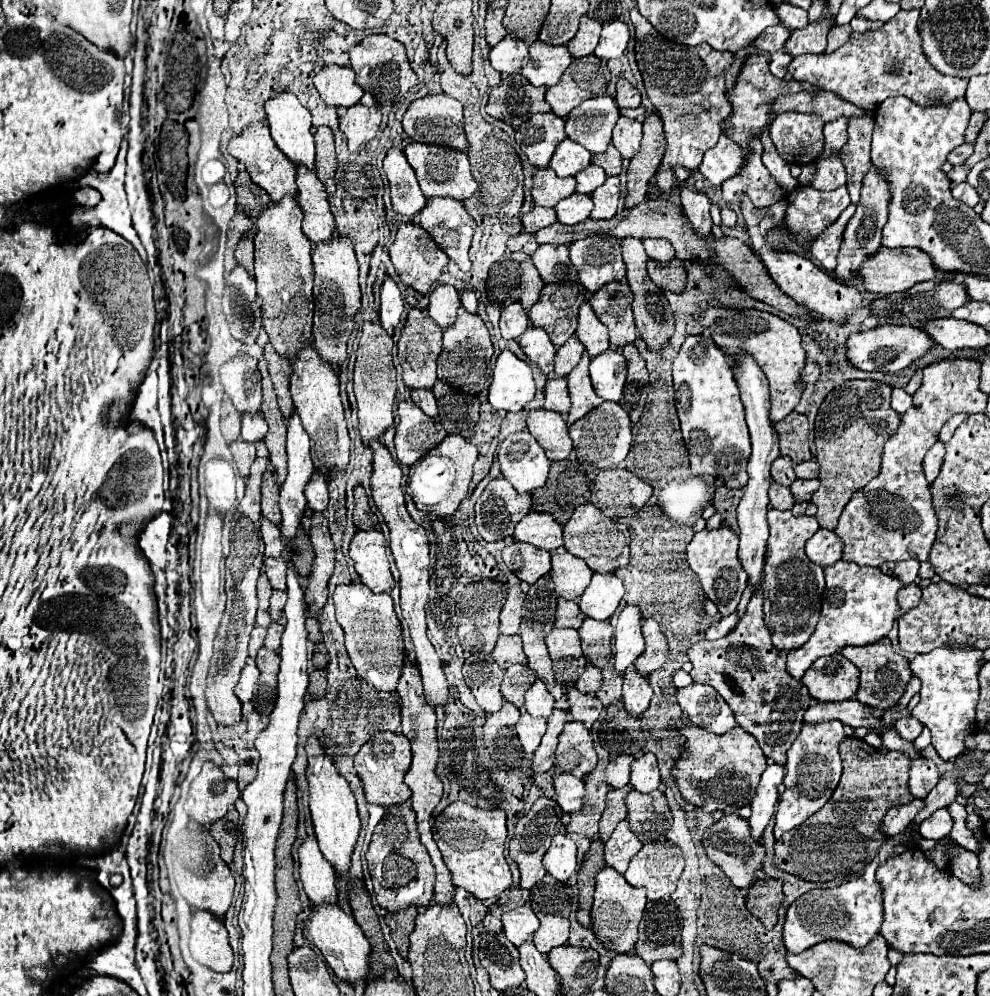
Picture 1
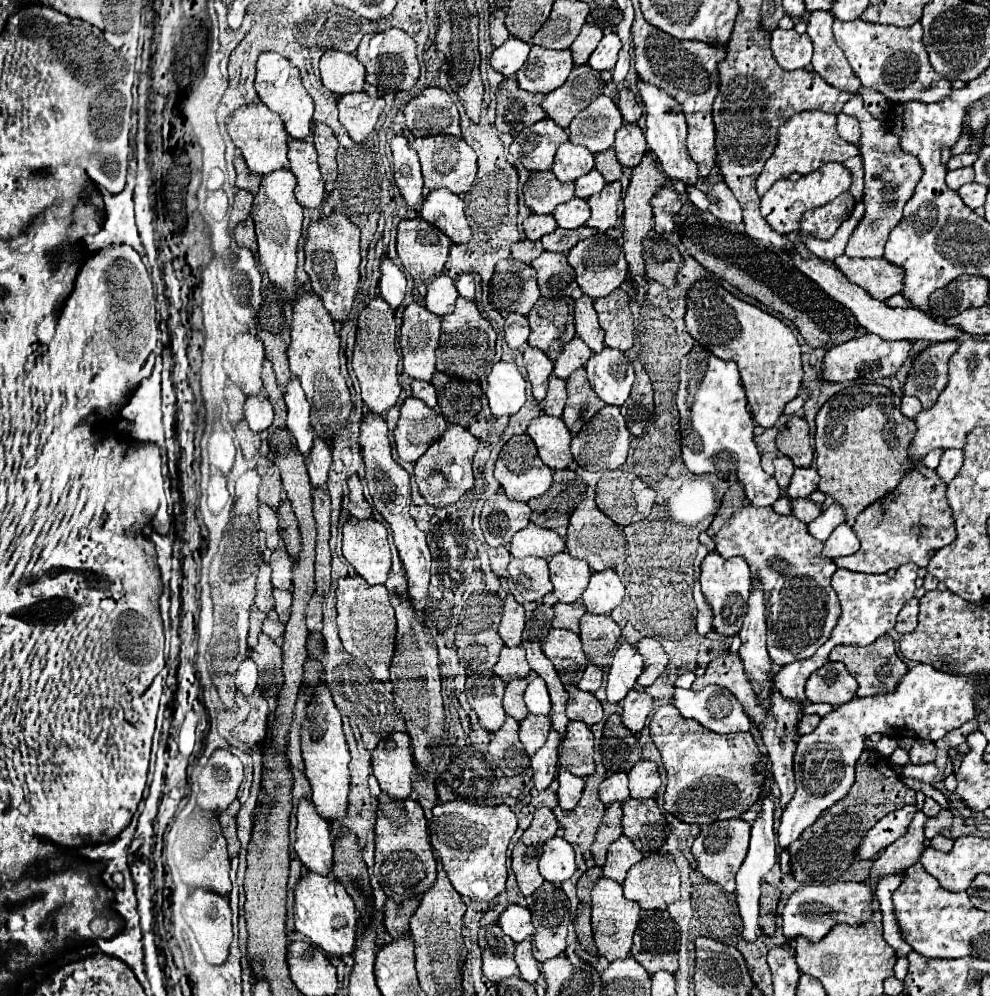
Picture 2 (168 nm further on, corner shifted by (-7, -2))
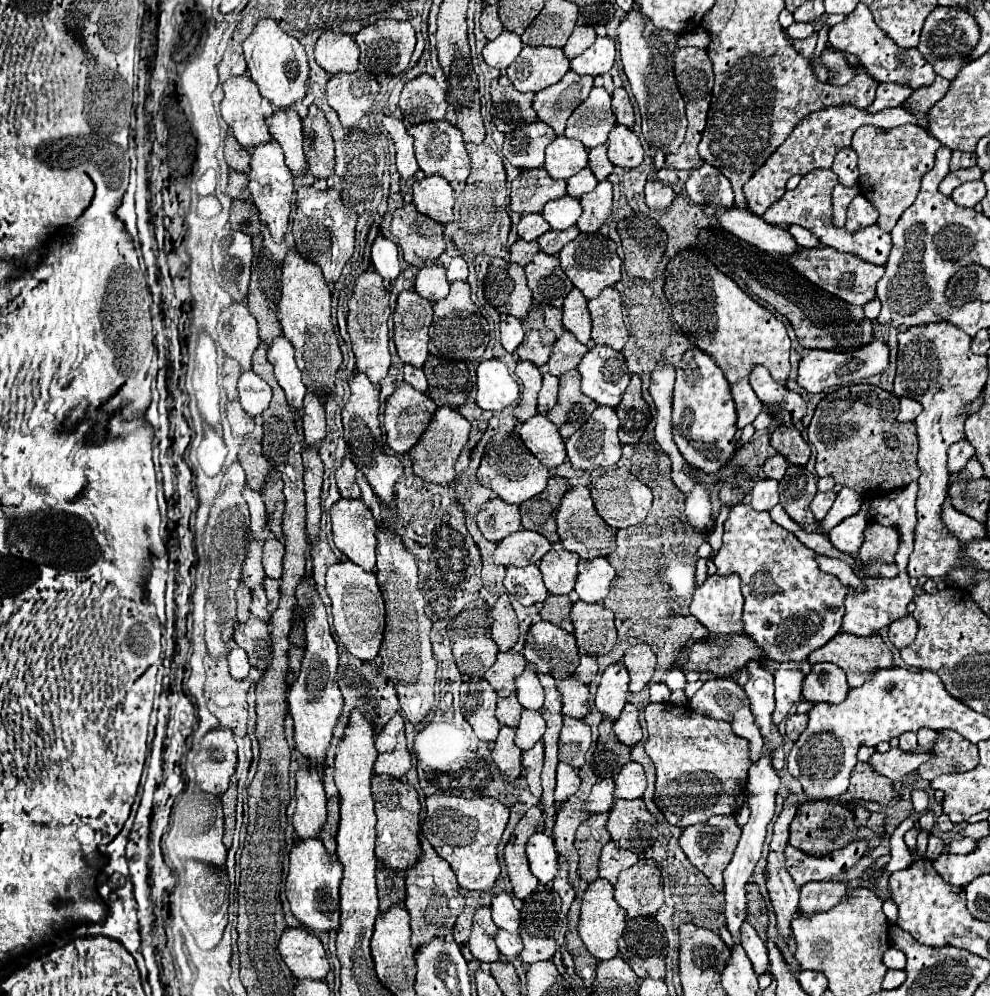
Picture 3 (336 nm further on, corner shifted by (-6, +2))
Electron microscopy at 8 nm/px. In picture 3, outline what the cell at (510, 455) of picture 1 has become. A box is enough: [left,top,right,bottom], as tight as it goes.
[477,433,549,505]

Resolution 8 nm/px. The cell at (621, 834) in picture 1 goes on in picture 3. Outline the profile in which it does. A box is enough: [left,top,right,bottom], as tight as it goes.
[599,841,639,885]

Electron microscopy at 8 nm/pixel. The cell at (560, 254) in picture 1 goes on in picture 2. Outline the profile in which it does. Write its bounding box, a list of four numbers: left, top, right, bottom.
[532,251,576,297]

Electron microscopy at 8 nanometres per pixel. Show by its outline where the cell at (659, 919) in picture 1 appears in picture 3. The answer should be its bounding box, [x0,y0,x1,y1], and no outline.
[619,917,665,979]

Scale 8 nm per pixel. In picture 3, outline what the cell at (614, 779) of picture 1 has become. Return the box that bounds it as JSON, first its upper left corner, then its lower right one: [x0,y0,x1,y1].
[583,779,613,813]

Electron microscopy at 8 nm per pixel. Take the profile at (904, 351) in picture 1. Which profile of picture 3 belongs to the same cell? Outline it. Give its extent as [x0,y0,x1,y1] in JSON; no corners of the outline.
[797,339,889,393]

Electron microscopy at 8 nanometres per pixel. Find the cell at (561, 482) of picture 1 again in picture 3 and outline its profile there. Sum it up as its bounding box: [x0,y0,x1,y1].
[519,477,569,543]

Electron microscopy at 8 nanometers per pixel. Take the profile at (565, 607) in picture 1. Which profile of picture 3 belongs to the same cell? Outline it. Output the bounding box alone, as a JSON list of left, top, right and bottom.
[539,595,573,633]

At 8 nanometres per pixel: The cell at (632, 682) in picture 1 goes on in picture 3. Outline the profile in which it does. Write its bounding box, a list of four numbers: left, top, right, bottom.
[613,703,641,747]

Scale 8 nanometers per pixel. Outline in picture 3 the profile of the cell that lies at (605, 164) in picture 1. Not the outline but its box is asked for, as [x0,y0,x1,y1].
[589,145,615,181]

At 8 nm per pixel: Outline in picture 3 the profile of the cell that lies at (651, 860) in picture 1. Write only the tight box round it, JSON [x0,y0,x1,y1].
[615,861,663,917]

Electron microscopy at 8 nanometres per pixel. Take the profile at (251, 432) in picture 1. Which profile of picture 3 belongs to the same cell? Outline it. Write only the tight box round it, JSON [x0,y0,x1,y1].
[237,369,271,417]

